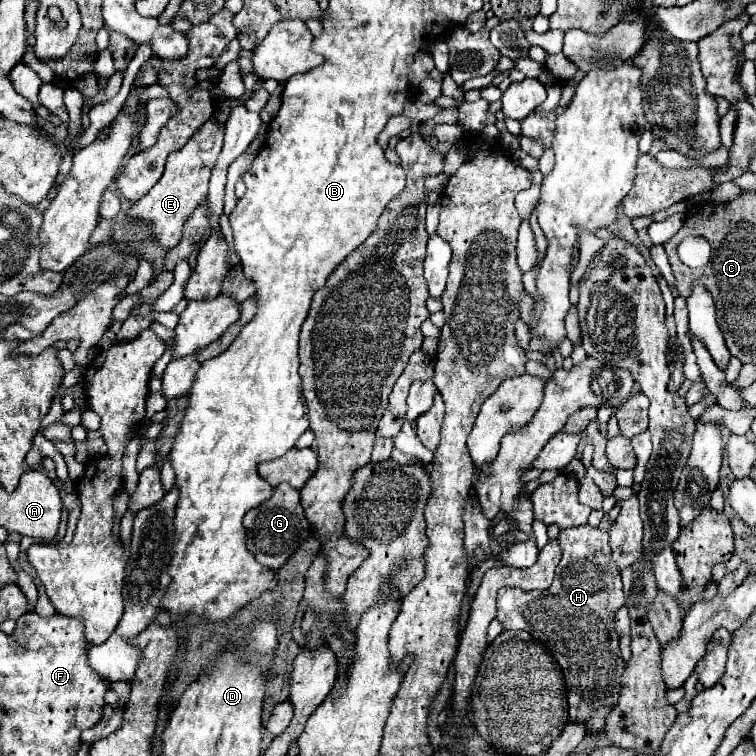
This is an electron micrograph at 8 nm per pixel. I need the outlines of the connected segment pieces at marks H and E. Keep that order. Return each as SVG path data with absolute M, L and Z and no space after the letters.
M580 525L566 529L558 535L558 543L562 547L562 561L556 567L556 577L550 589L546 591L522 591L504 587L498 591L498 621L504 629L514 631L528 631L536 641L540 641L558 661L568 689L568 713L570 721L586 723L588 735L604 733L606 717L614 709L620 691L622 691L622 673L624 673L624 659L618 649L618 633L614 629L614 613L624 605L622 581L620 571L612 559L612 551L608 545L608 533L598 531L590 525Z
M216 111L212 119L208 119L198 129L194 139L190 139L180 151L172 153L166 161L166 171L160 177L160 181L152 187L150 193L138 199L130 209L132 217L152 223L158 243L166 249L172 249L182 239L182 229L184 229L186 219L208 195L208 181L210 181L212 169L216 167L216 159L222 151L222 145L224 145L224 119L226 117L220 115L220 111Z

